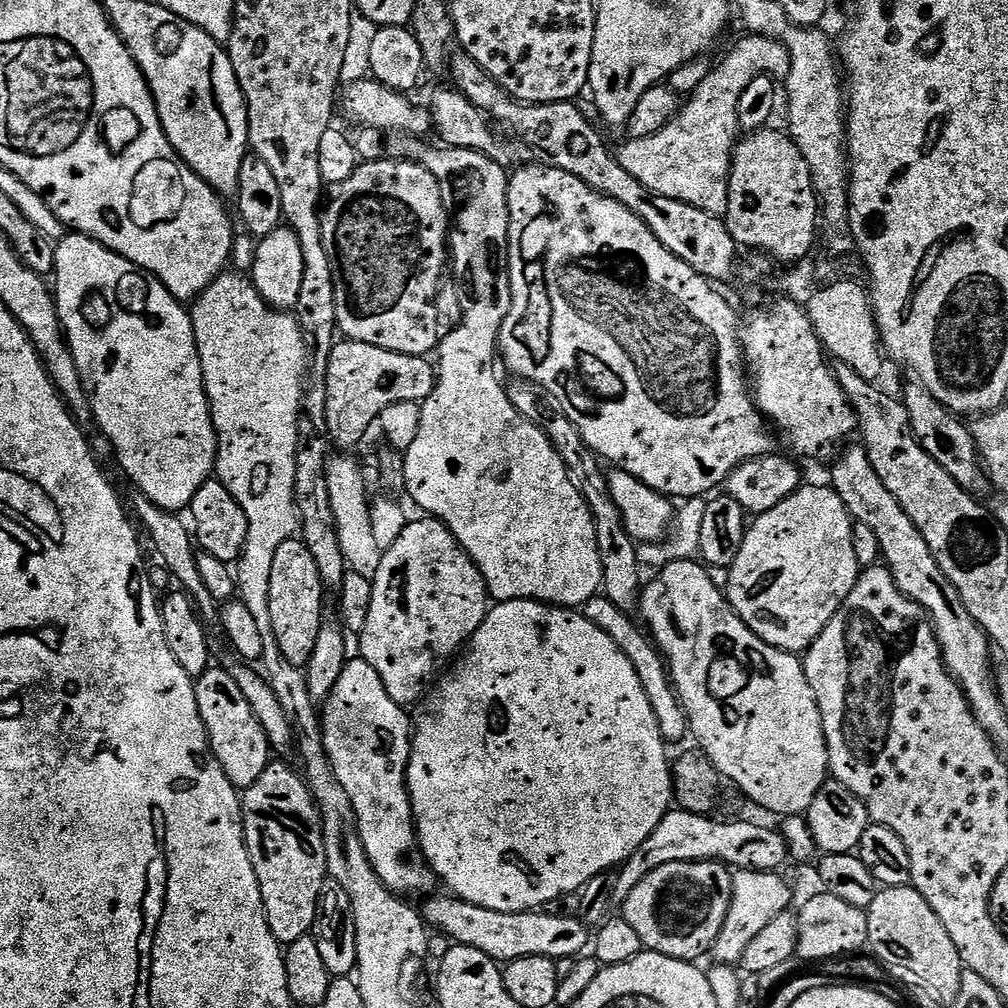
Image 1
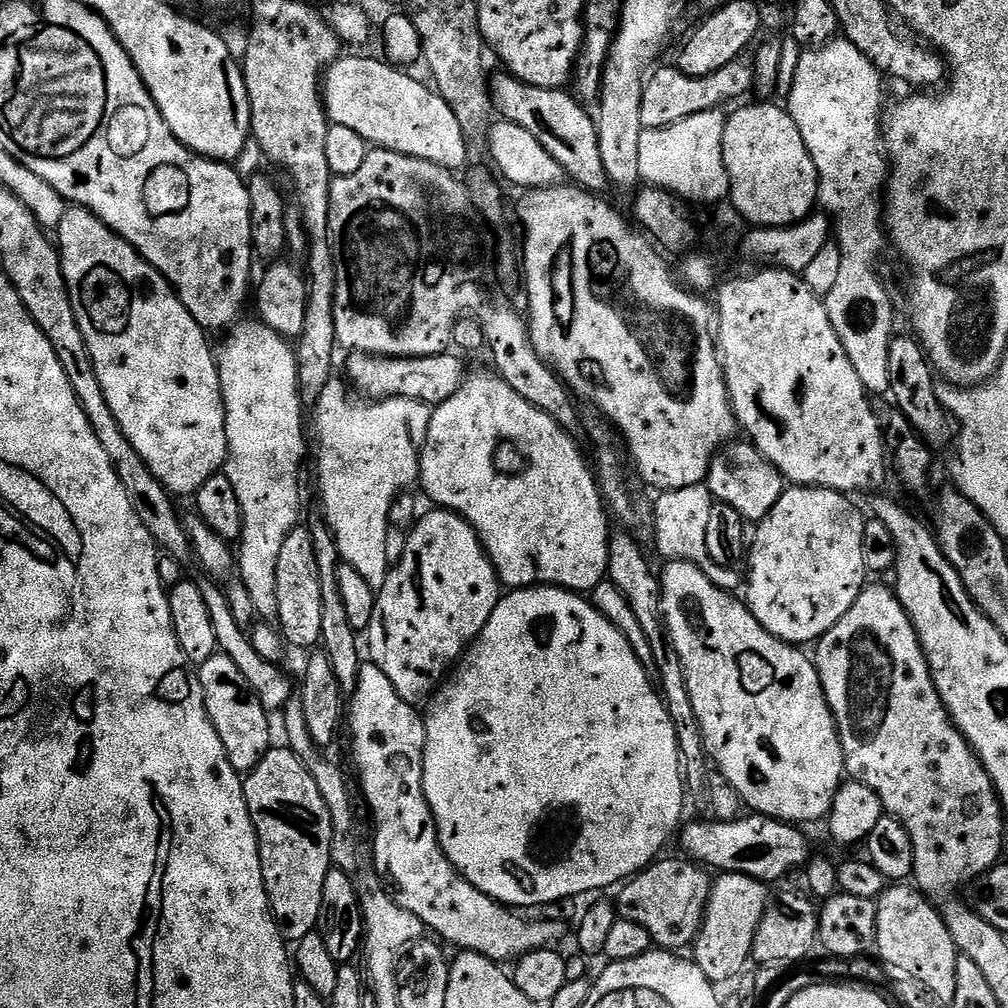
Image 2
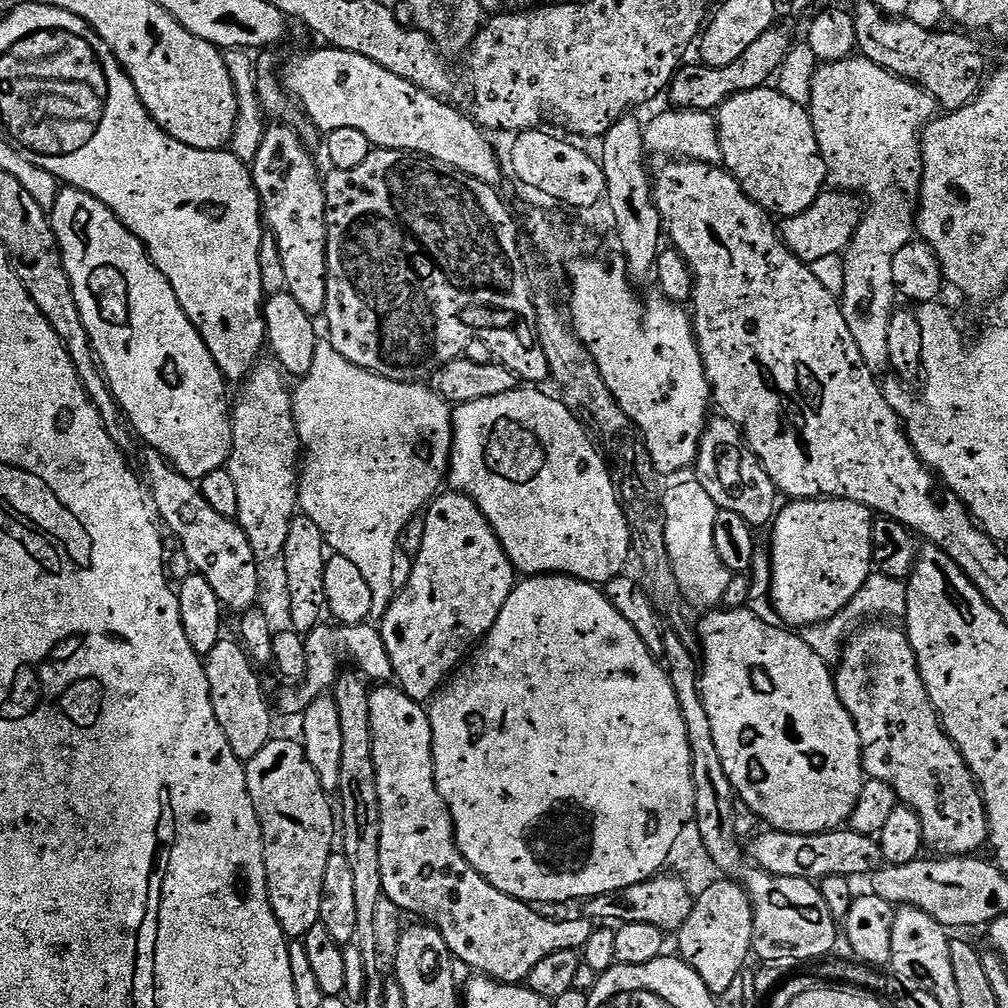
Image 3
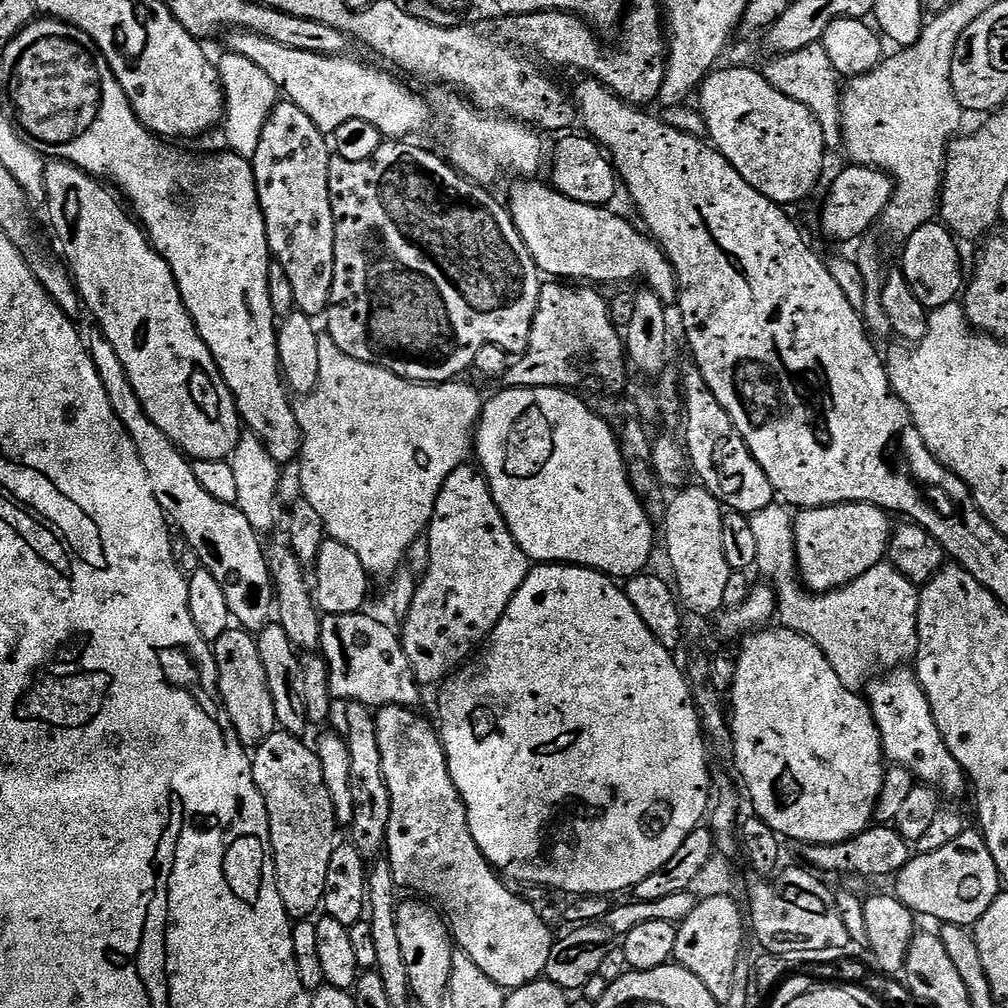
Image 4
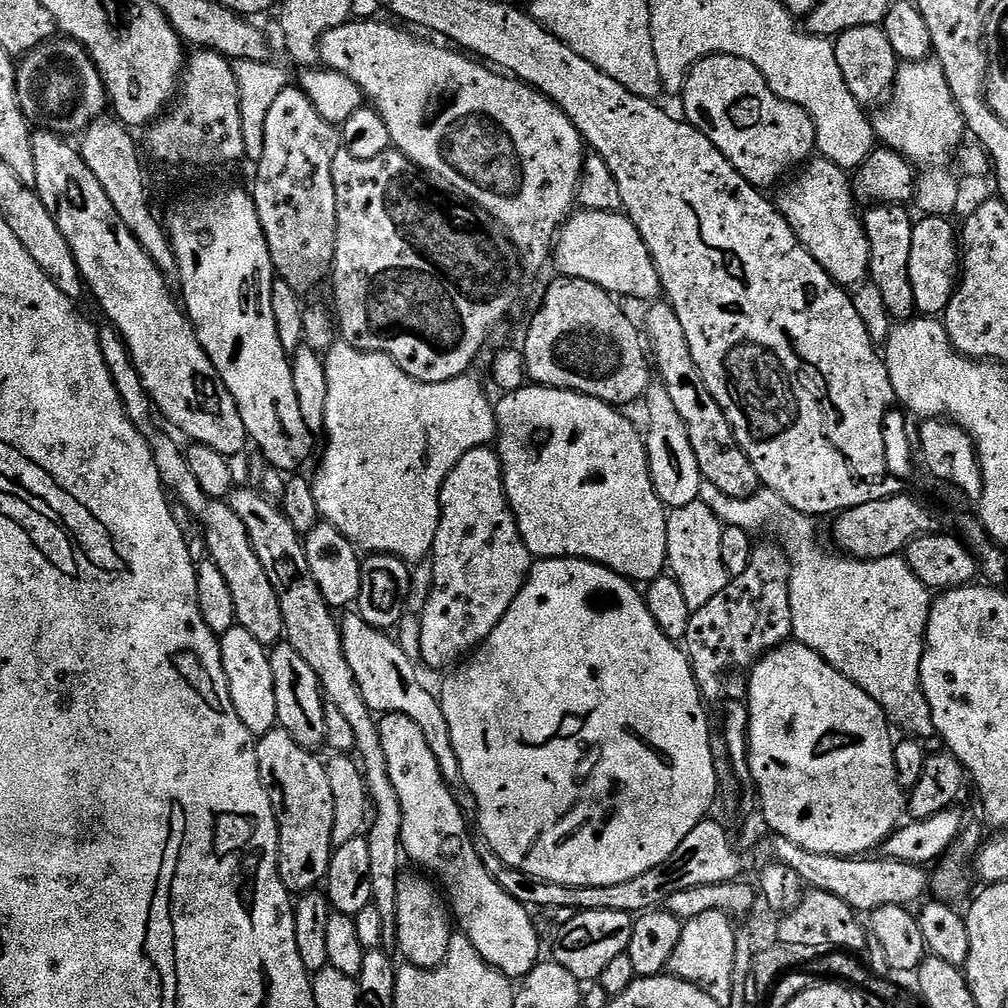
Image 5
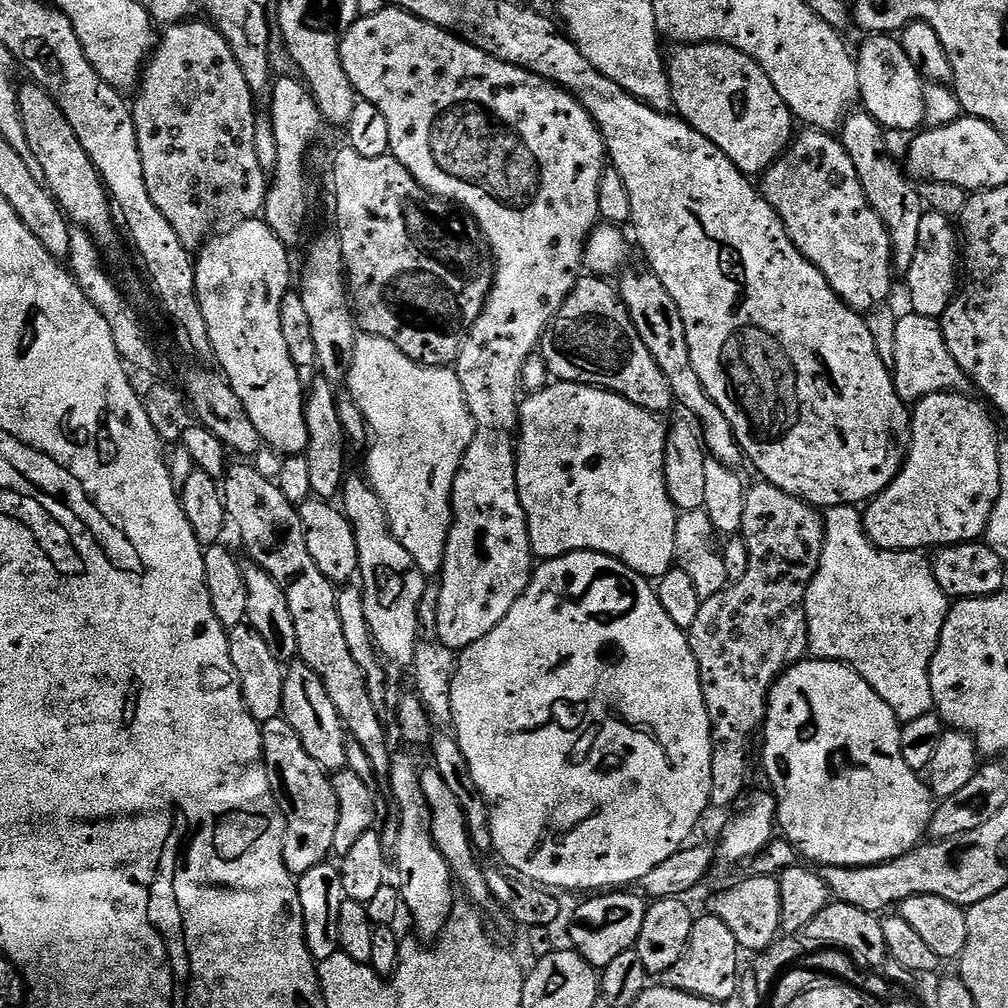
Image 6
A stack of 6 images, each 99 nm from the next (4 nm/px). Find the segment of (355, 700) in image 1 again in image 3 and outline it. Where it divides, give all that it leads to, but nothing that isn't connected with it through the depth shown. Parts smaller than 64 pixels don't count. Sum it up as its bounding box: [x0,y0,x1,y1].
[370,686,594,984]

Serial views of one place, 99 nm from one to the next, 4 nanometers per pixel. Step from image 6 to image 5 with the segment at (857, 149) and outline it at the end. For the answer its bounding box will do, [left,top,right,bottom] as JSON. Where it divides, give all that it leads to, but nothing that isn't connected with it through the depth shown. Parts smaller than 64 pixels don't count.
[863,203,917,321]

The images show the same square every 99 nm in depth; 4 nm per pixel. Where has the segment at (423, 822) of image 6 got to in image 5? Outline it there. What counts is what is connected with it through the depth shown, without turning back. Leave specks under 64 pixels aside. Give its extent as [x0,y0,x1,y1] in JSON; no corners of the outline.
[395,871,454,968]

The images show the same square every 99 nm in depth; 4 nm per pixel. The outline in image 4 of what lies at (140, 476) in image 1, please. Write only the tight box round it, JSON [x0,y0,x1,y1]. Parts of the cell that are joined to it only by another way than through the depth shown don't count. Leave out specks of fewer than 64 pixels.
[44,162,242,461]

